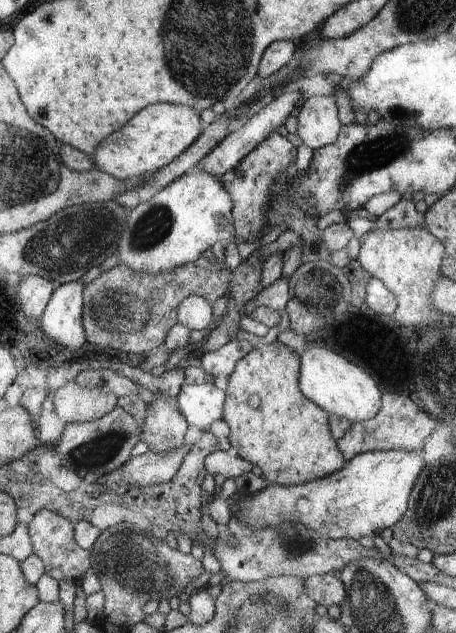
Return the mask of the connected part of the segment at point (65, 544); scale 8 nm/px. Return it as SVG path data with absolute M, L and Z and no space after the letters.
M49 510L38 511L27 524L30 530L30 540L33 544L33 554L39 556L45 564L45 572L58 582L64 578L80 578L92 568L93 556L90 550L80 548L76 539L76 525L67 517Z

